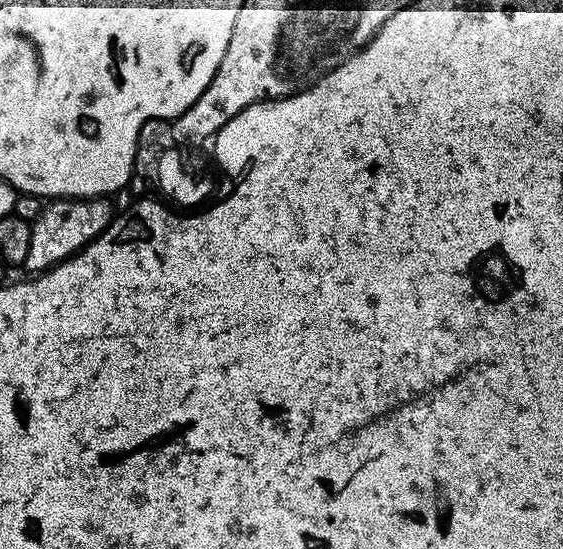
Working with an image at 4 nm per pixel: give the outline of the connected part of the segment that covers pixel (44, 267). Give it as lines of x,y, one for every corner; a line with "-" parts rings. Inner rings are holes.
107,198
93,200
52,199
41,210
37,219
30,221
29,254
26,255
22,267
31,271
28,273
38,274
49,271
61,261
68,260
70,256
76,256
86,244
96,240
111,225
113,219
111,202

